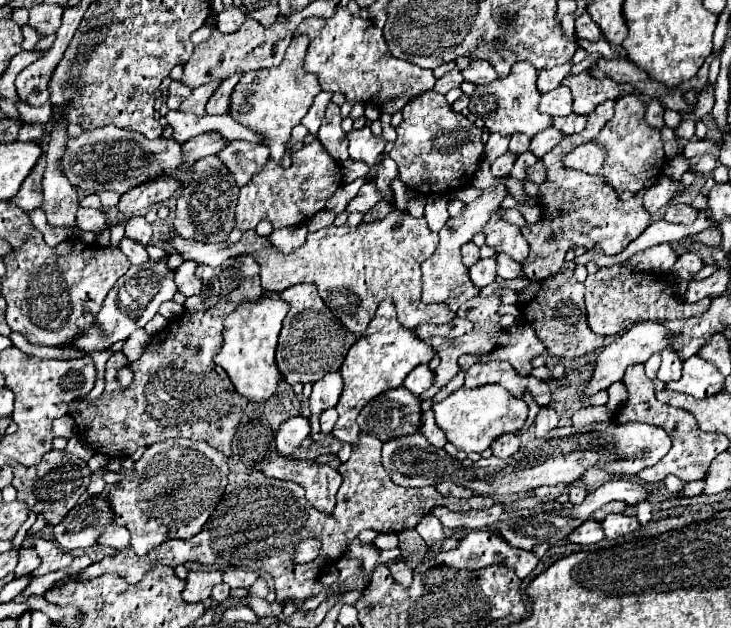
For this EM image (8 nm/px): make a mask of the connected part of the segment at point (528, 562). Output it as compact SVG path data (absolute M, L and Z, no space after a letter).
M474 530L468 532L462 540L460 546L440 552L434 558L438 564L448 564L452 568L486 568L494 562L512 566L516 570L518 578L526 578L540 558L534 552L522 552L516 548L508 548L504 540L498 540L498 534L490 534L488 530Z

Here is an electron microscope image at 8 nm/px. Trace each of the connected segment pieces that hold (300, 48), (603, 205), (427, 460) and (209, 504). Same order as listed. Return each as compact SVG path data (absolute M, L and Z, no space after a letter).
M306 34L292 38L290 46L284 54L284 60L278 68L242 74L240 82L234 88L234 94L230 98L230 116L236 122L266 136L264 144L270 148L272 160L282 160L286 156L286 144L290 140L292 128L298 126L300 120L306 116L308 108L312 106L314 96L322 92L318 76L306 72L306 68L304 68L308 44L310 44L310 38Z
M614 100L602 102L588 116L586 128L580 134L562 138L542 158L548 174L548 180L540 186L542 198L538 200L538 206L542 208L542 220L522 228L522 236L530 244L530 256L522 262L522 270L524 270L522 278L544 280L558 274L564 256L572 244L580 244L586 250L592 250L594 246L602 246L604 254L618 254L646 230L650 222L650 214L642 206L642 198L630 198L628 202L620 202L616 200L616 192L612 188L606 188L606 184L602 184L598 176L590 176L571 168L562 168L562 156L572 152L576 146L594 140L594 136L606 126L606 122L612 116L614 116Z
M606 420L606 422L598 422L586 428L576 428L574 434L564 436L564 428L554 428L550 430L546 436L542 438L534 438L530 442L526 442L524 446L520 446L520 450L510 456L510 458L480 458L476 462L472 460L456 460L452 458L444 448L434 448L430 446L430 442L418 432L412 436L400 436L400 438L392 438L388 442L384 442L382 446L382 466L386 468L388 476L398 484L398 486L434 486L438 482L454 482L458 486L470 488L474 494L482 494L482 496L510 496L510 494L526 494L534 488L540 486L554 486L558 482L566 482L566 484L574 484L578 480L578 476L582 476L584 468L590 468L594 464L598 464L598 468L606 468L606 472L610 474L618 474L618 476L630 476L634 478L642 468L654 466L666 452L670 450L670 438L666 436L666 432L662 432L662 428L658 426L650 426L650 424L614 424L614 420Z
M170 438L148 446L134 468L118 484L110 484L106 498L114 522L128 528L132 534L130 546L138 556L144 556L166 540L196 536L220 502L228 474L228 458L220 450L206 442Z

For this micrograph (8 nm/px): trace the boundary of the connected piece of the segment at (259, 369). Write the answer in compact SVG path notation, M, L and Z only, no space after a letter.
M260 296L256 302L240 302L238 308L224 320L224 346L214 358L218 366L226 370L236 390L256 402L264 402L276 392L278 380L282 378L274 362L274 352L278 344L278 334L282 320L288 314L290 304L280 296Z

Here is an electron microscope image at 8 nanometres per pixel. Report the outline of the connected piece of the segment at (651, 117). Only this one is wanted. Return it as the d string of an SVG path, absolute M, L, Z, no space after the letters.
M652 98L652 102L648 104L648 110L646 110L646 122L652 126L652 128L658 128L662 130L664 128L664 106L660 104L658 98Z

